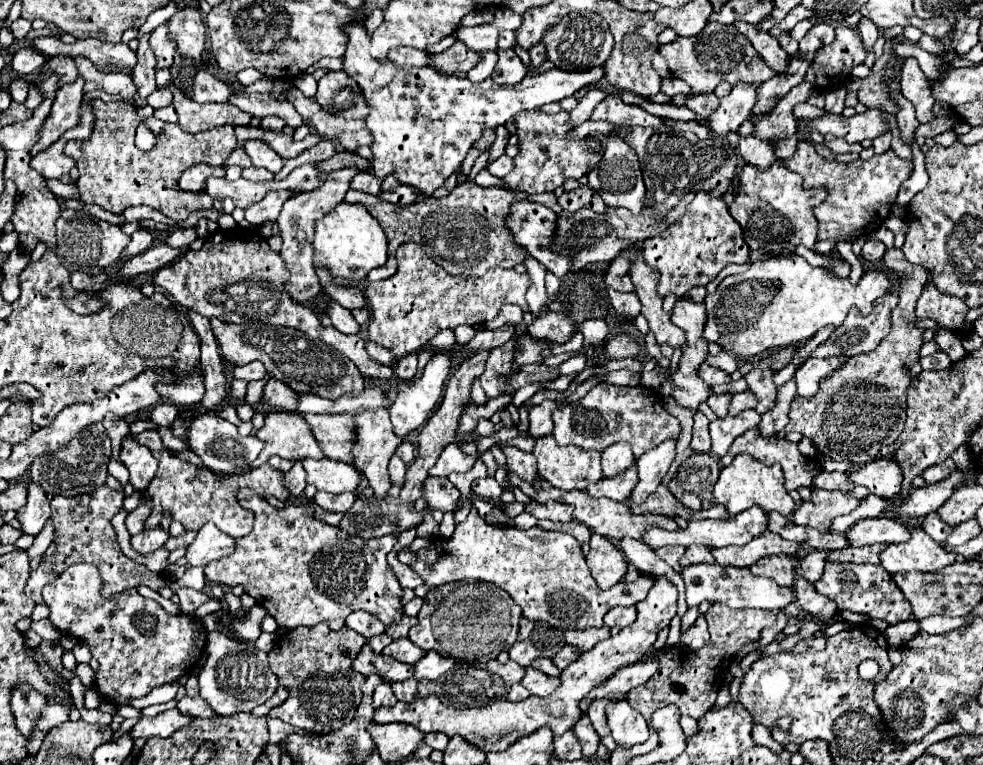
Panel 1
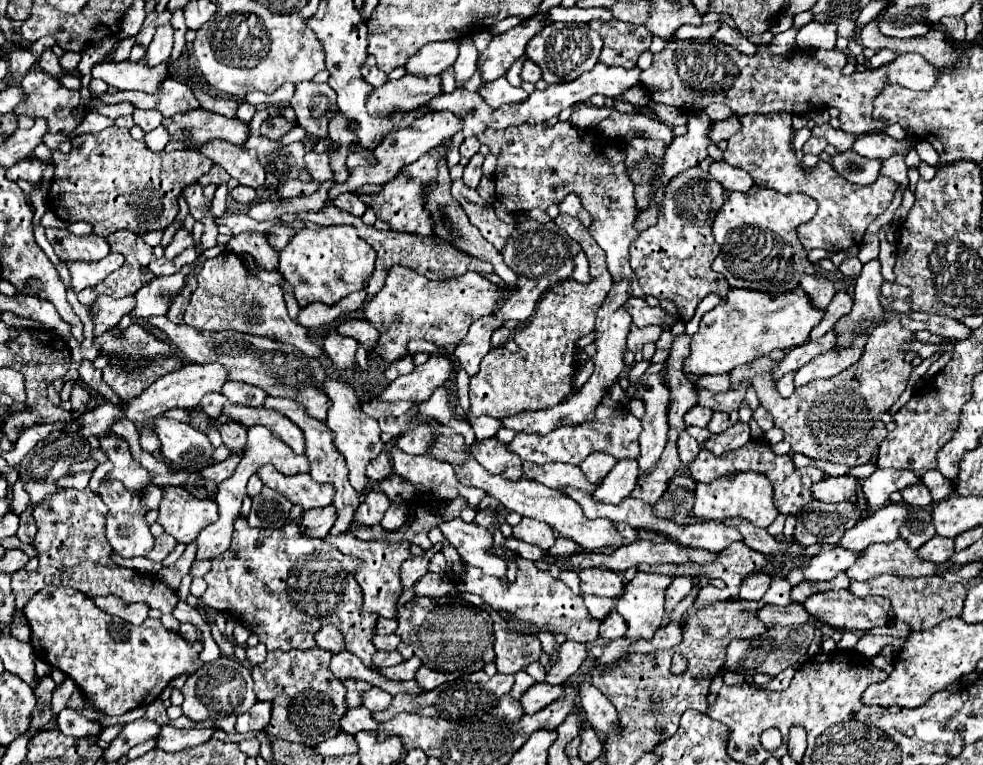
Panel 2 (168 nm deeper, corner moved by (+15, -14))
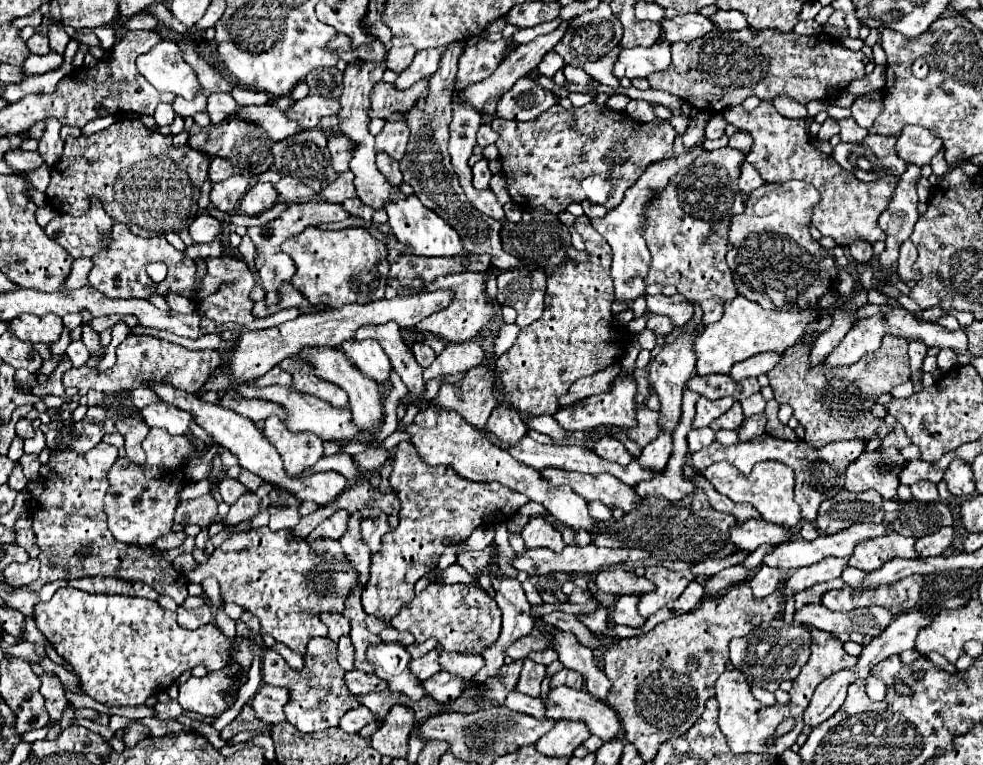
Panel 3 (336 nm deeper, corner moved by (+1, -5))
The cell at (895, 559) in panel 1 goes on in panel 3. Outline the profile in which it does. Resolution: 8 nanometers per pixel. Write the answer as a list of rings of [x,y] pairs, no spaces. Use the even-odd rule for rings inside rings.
[[[890,533],[870,541],[862,541],[856,545],[848,565],[864,571],[874,571],[878,569],[878,565],[884,565],[884,561],[890,561],[896,557],[916,559],[918,553],[914,549],[914,543],[916,543],[914,537],[904,537],[900,533]]]

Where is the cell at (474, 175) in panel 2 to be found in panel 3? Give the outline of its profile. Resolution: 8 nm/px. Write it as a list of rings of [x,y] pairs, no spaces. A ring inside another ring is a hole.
[[[482,157],[482,159],[472,167],[472,173],[474,173],[474,179],[472,179],[474,187],[476,187],[476,189],[488,189],[488,183],[490,183],[490,179],[492,179],[492,173],[490,173],[490,169],[488,169],[488,159]]]

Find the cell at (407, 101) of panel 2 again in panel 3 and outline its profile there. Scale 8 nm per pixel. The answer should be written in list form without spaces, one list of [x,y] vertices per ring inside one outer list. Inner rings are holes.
[[[428,77],[414,83],[406,91],[396,89],[392,83],[378,83],[374,85],[370,95],[372,99],[370,117],[388,119],[392,113],[408,113],[418,103],[418,99],[426,95],[426,89],[428,89]]]

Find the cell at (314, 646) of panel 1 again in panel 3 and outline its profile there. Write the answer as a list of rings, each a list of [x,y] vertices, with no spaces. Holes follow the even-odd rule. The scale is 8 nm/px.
[[[316,637],[308,643],[304,653],[304,669],[296,671],[292,669],[284,657],[280,657],[276,651],[266,649],[262,657],[262,681],[276,685],[276,687],[288,687],[290,701],[286,703],[286,719],[298,727],[302,733],[316,733],[324,729],[338,727],[340,719],[346,711],[352,707],[358,707],[358,699],[346,689],[344,681],[344,669],[336,661],[336,649],[338,645],[330,637]]]

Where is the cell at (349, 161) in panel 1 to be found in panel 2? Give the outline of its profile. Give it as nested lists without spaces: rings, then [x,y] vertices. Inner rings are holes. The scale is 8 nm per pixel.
[[[292,180],[292,182],[286,182],[284,186],[278,186],[278,188],[276,188],[276,192],[280,194],[280,198],[294,198],[294,196],[312,194],[312,190],[316,190],[316,186],[320,186],[316,180],[312,180],[312,182]]]

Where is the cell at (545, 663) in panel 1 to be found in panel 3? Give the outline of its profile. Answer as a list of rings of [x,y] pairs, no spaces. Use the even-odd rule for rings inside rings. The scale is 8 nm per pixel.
[[[524,659],[524,667],[522,667],[522,673],[520,673],[516,689],[520,693],[530,695],[530,697],[540,697],[540,683],[542,683],[544,675],[546,675],[544,665],[534,663],[532,659]]]

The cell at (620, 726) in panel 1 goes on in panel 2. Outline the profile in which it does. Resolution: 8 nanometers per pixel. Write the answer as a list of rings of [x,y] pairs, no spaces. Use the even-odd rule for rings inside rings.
[[[588,680],[580,682],[578,696],[580,696],[582,710],[596,732],[606,736],[608,732],[618,728],[616,708],[608,702],[608,698],[604,698],[604,694],[596,686],[592,686]]]

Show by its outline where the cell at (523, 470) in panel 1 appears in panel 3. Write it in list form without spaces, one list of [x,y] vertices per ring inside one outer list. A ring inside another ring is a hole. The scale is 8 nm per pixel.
[[[498,405],[486,423],[486,431],[498,437],[502,443],[514,445],[526,437],[528,427],[524,425],[518,411],[514,411],[510,405]]]

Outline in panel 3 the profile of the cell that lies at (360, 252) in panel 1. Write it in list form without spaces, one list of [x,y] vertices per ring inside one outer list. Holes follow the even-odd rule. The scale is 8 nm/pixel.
[[[306,227],[302,233],[290,237],[282,251],[296,263],[292,285],[312,303],[340,309],[346,303],[370,303],[384,297],[388,261],[386,247],[376,241],[370,231],[362,227],[348,229],[318,229]]]

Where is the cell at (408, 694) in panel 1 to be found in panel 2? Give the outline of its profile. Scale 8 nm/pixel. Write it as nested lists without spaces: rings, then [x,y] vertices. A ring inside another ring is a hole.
[[[372,686],[368,692],[362,694],[362,706],[366,706],[370,712],[378,712],[378,710],[386,710],[390,706],[392,696],[376,686]]]

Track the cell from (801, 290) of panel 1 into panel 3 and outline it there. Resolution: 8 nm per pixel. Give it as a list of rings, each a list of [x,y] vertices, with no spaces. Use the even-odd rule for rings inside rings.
[[[738,295],[734,301],[726,303],[724,309],[726,309],[724,317],[718,323],[706,325],[704,333],[694,341],[694,353],[698,357],[698,361],[696,361],[698,375],[728,373],[736,361],[744,361],[756,353],[764,353],[764,351],[782,353],[786,347],[790,347],[798,339],[802,339],[808,325],[812,321],[816,321],[812,307],[800,309],[798,305],[792,305],[790,309],[766,311],[760,307],[760,303],[750,301],[742,295]]]

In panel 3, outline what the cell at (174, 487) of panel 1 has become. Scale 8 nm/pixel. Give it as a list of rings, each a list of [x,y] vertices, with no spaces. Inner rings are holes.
[[[208,493],[208,495],[202,495],[198,499],[180,501],[176,515],[174,515],[174,521],[176,523],[194,523],[194,525],[200,525],[202,529],[206,529],[214,521],[216,515],[218,515],[218,503]]]

